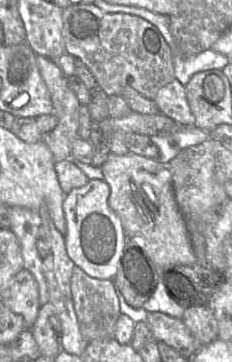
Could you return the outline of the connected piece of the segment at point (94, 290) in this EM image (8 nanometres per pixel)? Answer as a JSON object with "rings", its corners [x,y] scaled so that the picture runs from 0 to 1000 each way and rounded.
{"rings":[[[319,735],[302,793],[319,854],[358,936],[375,948],[388,948],[409,939],[496,934],[496,901],[522,862],[491,773],[388,765],[349,740]]]}

